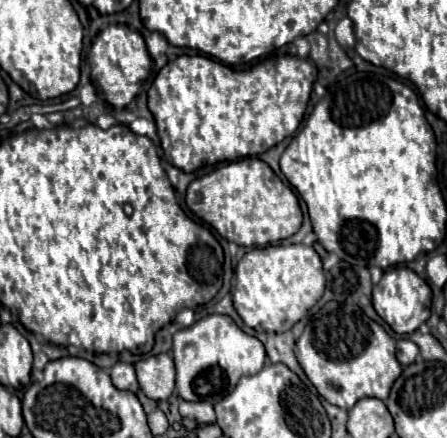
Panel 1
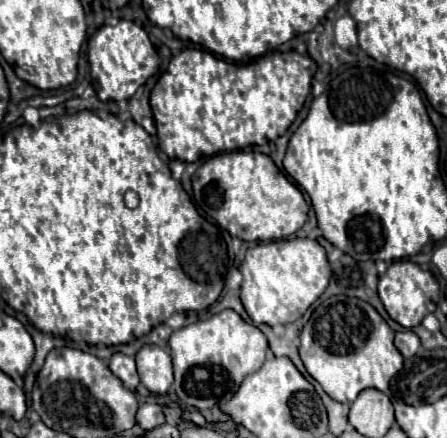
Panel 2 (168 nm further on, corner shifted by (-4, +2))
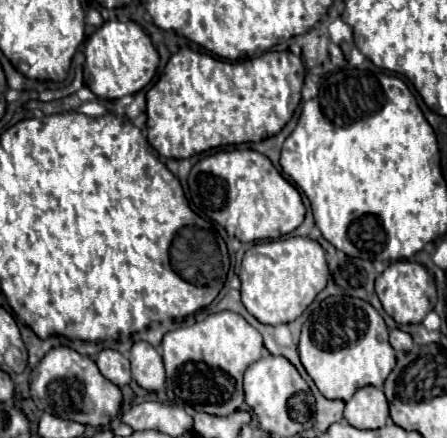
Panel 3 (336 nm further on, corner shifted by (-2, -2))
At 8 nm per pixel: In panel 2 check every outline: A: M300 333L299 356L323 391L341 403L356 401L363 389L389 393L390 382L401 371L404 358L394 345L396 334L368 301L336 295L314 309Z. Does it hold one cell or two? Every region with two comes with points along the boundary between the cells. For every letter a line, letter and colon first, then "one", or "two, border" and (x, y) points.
A: one

